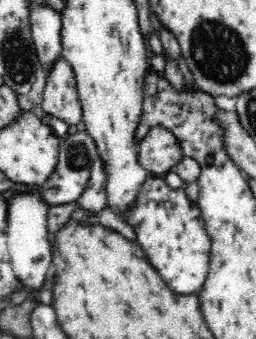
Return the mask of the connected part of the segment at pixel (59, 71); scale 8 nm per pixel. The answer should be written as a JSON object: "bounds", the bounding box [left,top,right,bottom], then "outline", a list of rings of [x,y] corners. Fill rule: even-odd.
{"bounds":[42,53,83,126],"outline":[[[60,53],[45,74],[42,109],[47,116],[58,117],[70,126],[76,126],[82,121],[83,113],[71,64]]]}

